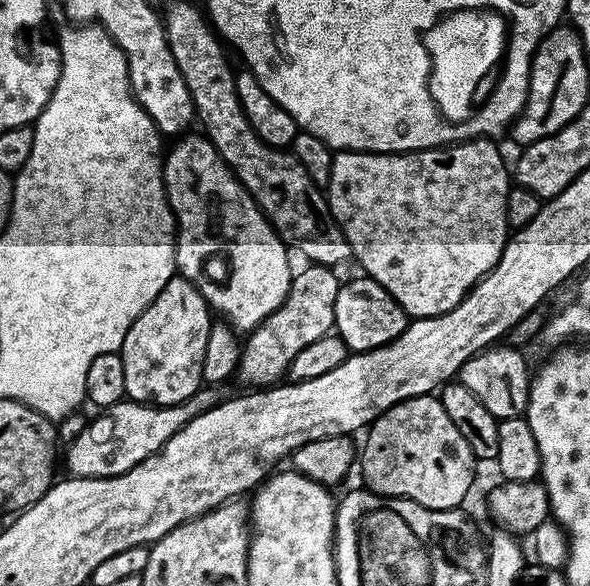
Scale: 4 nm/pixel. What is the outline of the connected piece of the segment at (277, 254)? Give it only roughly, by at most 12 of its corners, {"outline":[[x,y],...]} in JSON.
{"outline":[[209,138],[165,151],[177,273],[234,331],[291,251]]}

